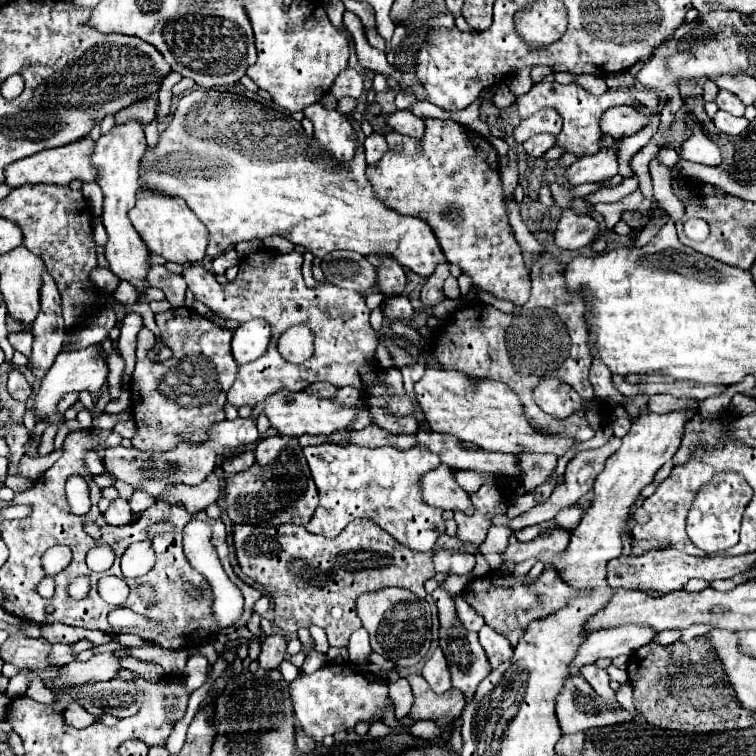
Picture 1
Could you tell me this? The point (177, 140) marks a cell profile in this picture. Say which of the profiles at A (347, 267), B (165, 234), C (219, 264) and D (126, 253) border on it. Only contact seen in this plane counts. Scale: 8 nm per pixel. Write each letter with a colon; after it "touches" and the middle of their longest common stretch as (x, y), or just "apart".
A: touches (344, 249)
B: touches (189, 209)
C: touches (224, 251)
D: touches (140, 167)

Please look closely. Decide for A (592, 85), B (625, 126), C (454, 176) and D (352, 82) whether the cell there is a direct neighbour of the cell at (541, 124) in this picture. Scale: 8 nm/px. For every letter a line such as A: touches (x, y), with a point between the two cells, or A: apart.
A: apart
B: apart
C: apart
D: apart

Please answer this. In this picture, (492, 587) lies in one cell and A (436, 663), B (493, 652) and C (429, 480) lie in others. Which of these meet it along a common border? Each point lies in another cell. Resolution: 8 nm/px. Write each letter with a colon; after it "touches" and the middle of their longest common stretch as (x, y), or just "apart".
A: apart
B: touches (500, 633)
C: apart

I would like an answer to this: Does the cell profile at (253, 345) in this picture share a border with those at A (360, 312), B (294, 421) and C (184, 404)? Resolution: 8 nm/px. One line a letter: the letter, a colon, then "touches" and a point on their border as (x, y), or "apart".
A: touches (269, 340)
B: apart
C: touches (231, 351)

